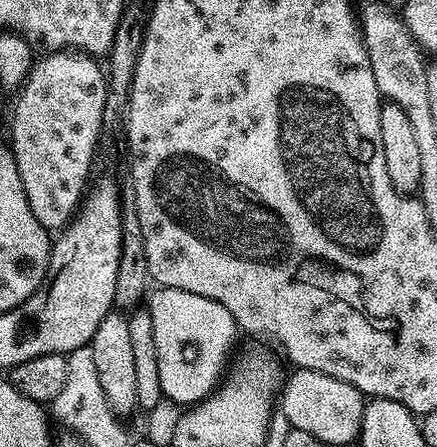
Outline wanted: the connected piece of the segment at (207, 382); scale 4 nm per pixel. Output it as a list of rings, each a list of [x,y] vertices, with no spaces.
[[[179,287],[154,288],[148,294],[147,308],[155,327],[161,396],[179,407],[192,407],[223,380],[229,352],[239,338],[235,319],[223,303],[215,303],[215,299],[203,295],[189,295]]]

